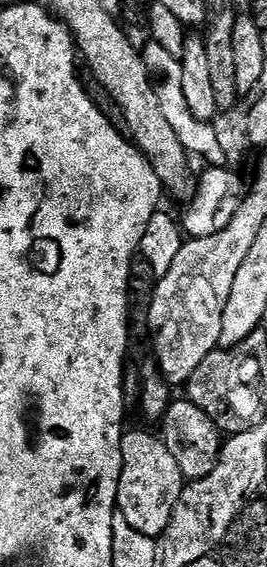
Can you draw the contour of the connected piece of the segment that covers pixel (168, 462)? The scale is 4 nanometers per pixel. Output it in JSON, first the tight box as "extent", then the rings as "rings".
{"extent":[117,431,183,538],"rings":[[[126,431],[121,437],[121,477],[117,487],[117,511],[127,518],[130,526],[135,526],[139,534],[158,538],[167,530],[171,522],[172,511],[175,510],[176,503],[179,502],[183,481],[179,465],[175,463],[175,458],[171,458],[171,450],[161,441],[160,435],[149,432],[129,432]]]}

